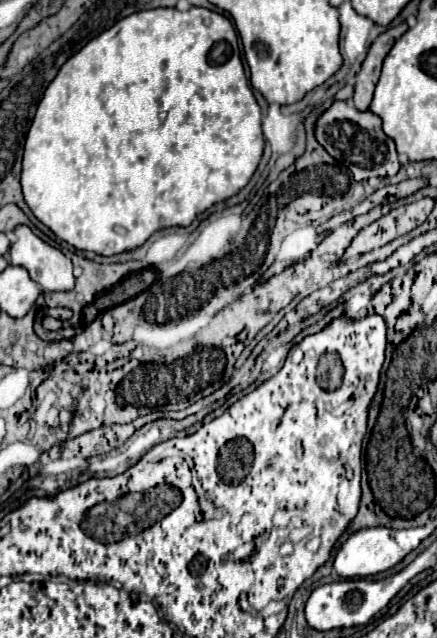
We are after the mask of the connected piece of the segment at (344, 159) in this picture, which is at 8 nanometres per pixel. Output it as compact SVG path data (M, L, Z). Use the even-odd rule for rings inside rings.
M336 100L328 110L320 114L314 124L314 136L318 144L338 162L346 164L354 180L368 180L372 176L394 176L400 168L394 142L382 132L382 120L370 110L360 112L346 100Z

